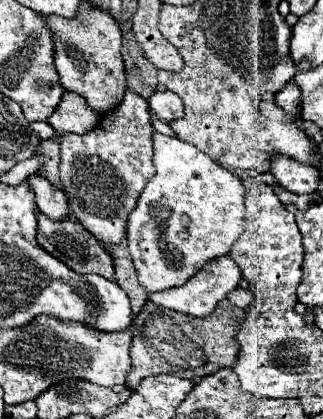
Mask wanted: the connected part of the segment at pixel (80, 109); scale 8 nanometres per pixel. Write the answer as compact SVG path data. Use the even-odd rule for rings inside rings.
M64 92L60 104L56 106L56 112L48 118L48 122L60 134L64 132L86 134L90 128L98 124L98 120L100 120L100 112L88 108L88 102L74 92Z

